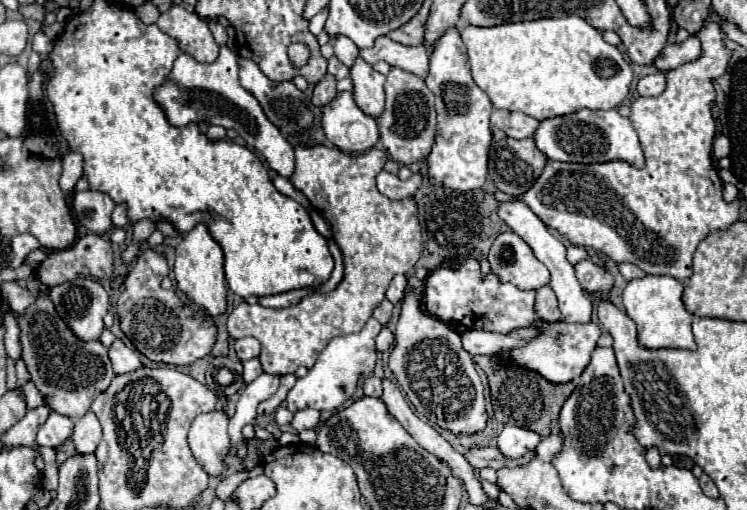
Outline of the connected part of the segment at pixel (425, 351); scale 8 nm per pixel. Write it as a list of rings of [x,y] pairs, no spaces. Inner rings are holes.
[[[406,290],[394,338],[388,366],[418,414],[456,436],[482,432],[488,422],[488,412],[472,356],[462,348],[460,336],[450,324],[424,312],[412,290]]]

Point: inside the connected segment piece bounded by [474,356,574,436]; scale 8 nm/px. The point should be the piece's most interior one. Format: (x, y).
(522, 398)

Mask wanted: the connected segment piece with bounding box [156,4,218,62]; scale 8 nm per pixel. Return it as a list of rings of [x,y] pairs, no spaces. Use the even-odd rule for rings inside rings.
[[[172,6],[162,12],[156,26],[168,36],[180,42],[180,48],[188,52],[198,62],[214,62],[218,58],[218,44],[208,28],[208,24],[194,12],[184,10],[182,6]]]

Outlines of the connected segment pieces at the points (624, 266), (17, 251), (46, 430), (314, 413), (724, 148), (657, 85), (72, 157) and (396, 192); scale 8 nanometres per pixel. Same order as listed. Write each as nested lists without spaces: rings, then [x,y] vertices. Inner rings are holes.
[[[622,262],[622,264],[618,264],[618,268],[620,268],[620,274],[626,280],[634,280],[634,278],[642,278],[644,276],[644,272],[636,264],[630,264],[630,262]]]
[[[28,233],[18,234],[12,238],[12,250],[14,250],[14,259],[10,263],[10,267],[17,268],[22,265],[22,262],[26,260],[26,256],[34,250],[38,250],[40,244],[34,236],[30,236]]]
[[[50,412],[48,420],[44,422],[44,426],[38,432],[38,444],[40,446],[50,446],[56,448],[60,446],[66,438],[70,438],[74,428],[74,422],[68,416],[62,416],[58,412]]]
[[[304,408],[304,410],[298,410],[292,418],[292,428],[296,432],[302,432],[306,428],[316,428],[318,426],[318,418],[320,418],[320,412],[318,410],[312,410],[312,408]]]
[[[718,136],[714,140],[714,156],[722,158],[722,156],[728,156],[728,154],[730,154],[730,140],[726,136]]]
[[[662,72],[644,76],[638,80],[638,94],[640,96],[660,96],[666,88],[666,78]]]
[[[70,152],[68,156],[64,156],[62,160],[62,176],[60,176],[60,188],[64,192],[72,192],[74,184],[78,182],[78,178],[82,176],[82,156]]]
[[[384,170],[378,174],[378,190],[390,200],[410,198],[416,194],[418,186],[420,186],[420,174],[414,174],[410,180],[400,180],[398,176],[388,174]]]

